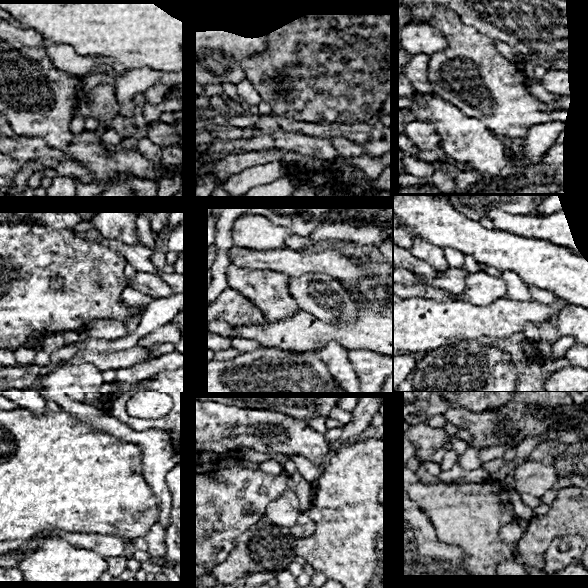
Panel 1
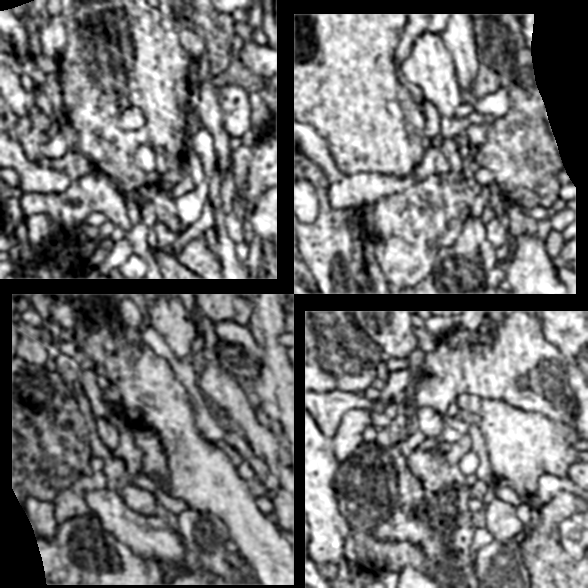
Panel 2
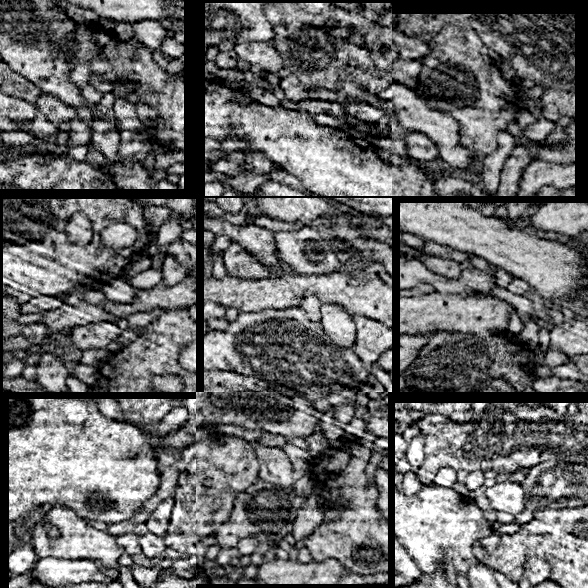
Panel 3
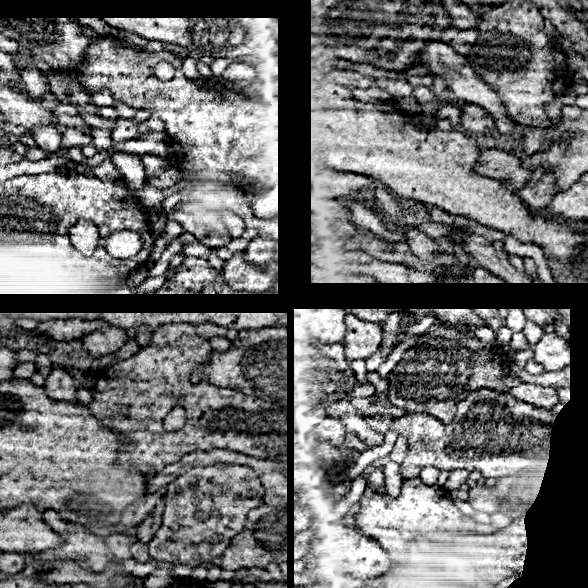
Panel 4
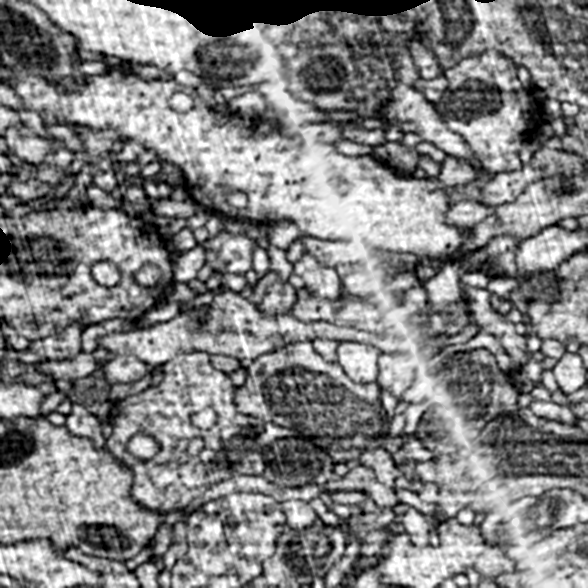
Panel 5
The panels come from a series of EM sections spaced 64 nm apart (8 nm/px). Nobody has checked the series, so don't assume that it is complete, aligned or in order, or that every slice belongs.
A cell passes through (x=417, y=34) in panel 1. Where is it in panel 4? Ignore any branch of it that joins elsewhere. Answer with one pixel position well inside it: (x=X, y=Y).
(x=462, y=17)

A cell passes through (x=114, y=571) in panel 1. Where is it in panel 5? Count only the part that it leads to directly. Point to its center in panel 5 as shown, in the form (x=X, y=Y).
(x=146, y=574)

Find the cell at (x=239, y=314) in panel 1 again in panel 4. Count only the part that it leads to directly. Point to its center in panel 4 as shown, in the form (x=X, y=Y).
(x=242, y=276)

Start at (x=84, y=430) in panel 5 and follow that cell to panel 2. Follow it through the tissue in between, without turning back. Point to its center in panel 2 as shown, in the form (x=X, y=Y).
(x=260, y=60)

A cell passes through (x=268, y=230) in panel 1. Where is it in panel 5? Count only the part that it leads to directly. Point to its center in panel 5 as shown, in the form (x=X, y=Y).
(x=331, y=255)

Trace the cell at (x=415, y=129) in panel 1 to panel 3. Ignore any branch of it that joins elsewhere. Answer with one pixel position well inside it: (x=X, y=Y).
(x=421, y=149)

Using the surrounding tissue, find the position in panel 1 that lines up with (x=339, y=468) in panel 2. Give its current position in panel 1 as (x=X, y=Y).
(x=425, y=349)

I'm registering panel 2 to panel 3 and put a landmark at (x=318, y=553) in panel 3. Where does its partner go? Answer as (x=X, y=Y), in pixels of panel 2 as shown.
(x=534, y=324)

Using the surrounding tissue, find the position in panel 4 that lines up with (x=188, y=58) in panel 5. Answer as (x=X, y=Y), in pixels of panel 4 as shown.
(x=175, y=27)

